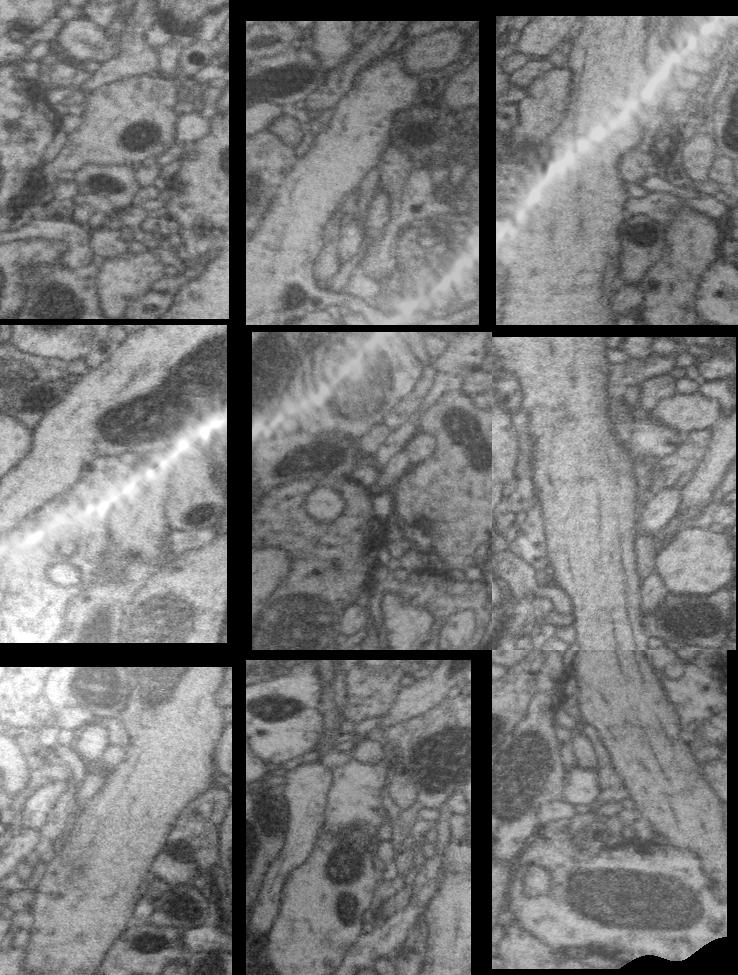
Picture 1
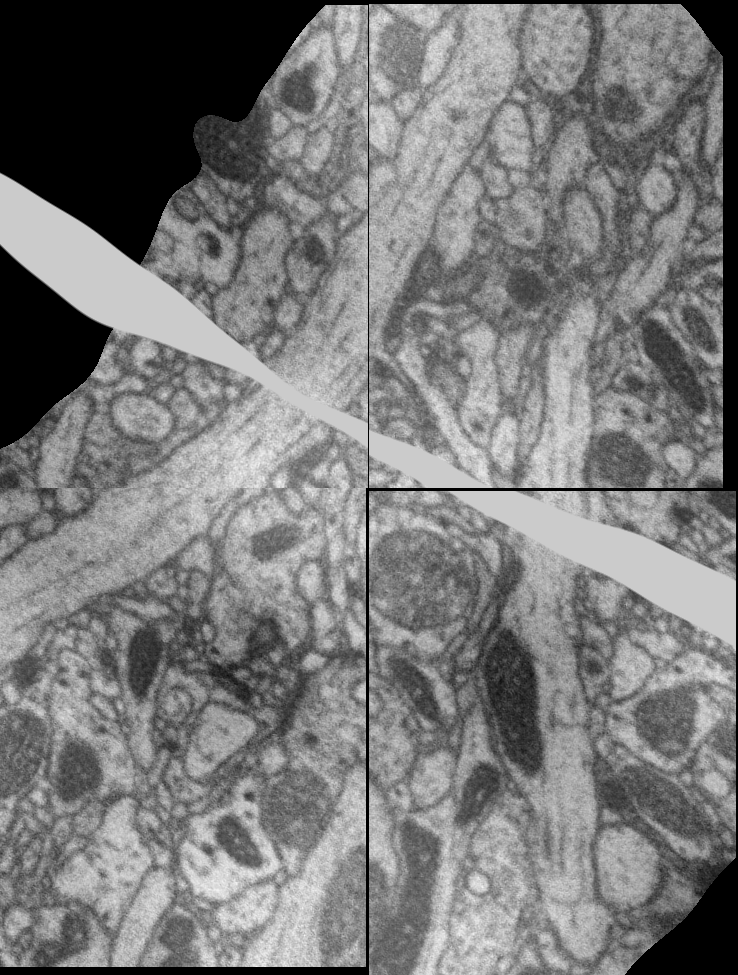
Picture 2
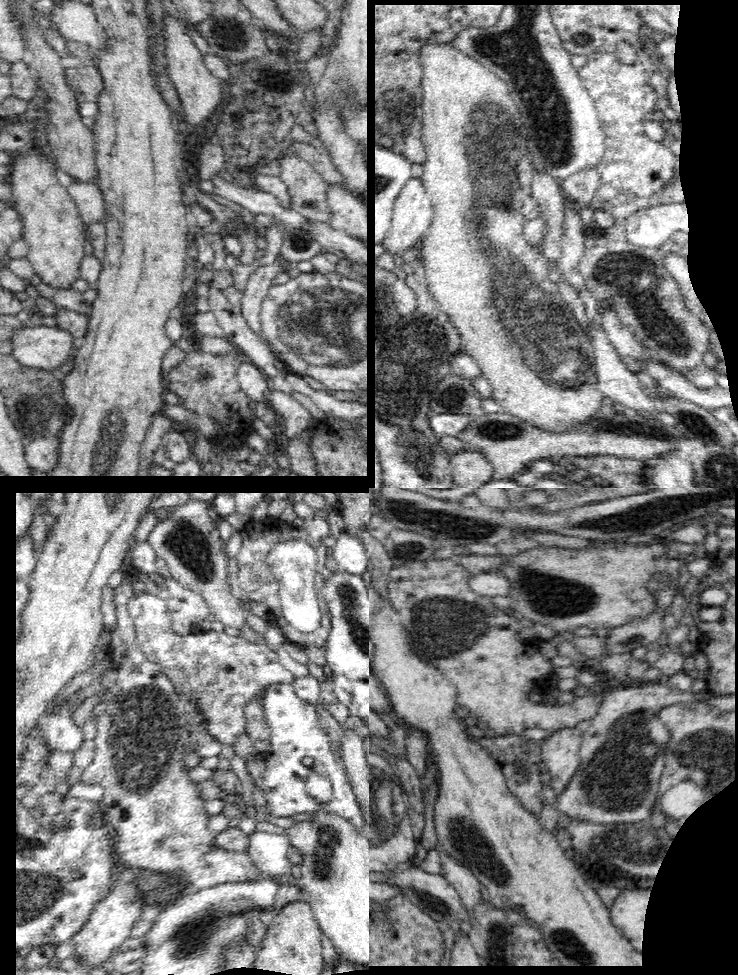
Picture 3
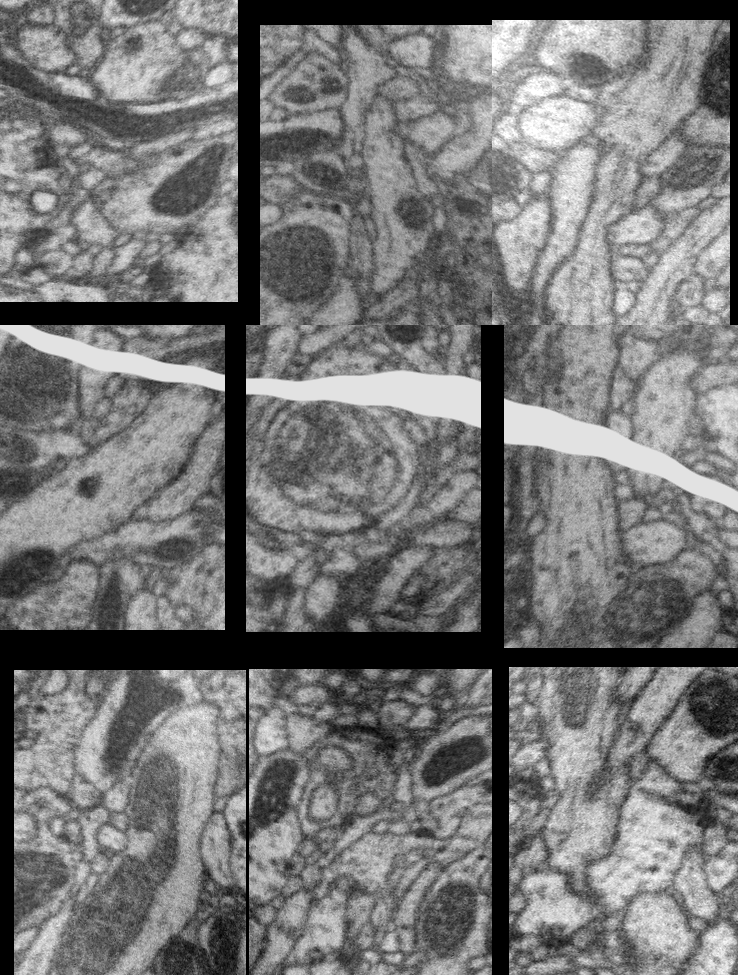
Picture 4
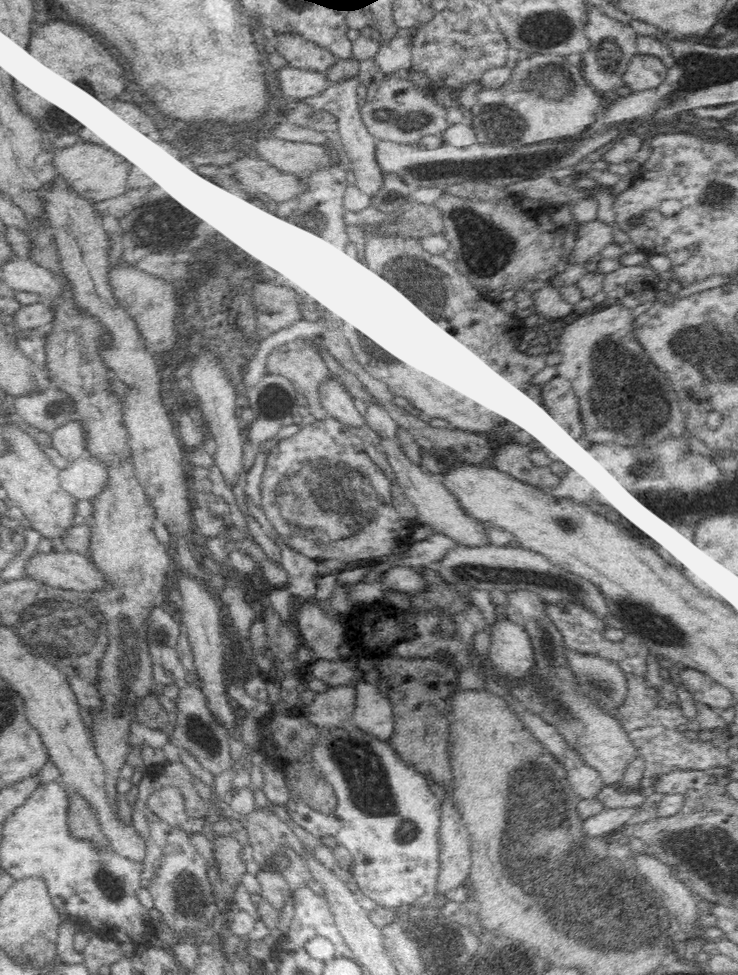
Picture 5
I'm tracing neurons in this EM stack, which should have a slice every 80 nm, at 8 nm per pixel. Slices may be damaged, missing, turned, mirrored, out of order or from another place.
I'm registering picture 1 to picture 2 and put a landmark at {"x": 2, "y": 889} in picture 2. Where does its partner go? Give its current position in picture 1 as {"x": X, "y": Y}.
{"x": 412, "y": 892}

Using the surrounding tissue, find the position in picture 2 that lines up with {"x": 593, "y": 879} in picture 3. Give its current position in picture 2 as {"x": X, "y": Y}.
{"x": 606, "y": 799}

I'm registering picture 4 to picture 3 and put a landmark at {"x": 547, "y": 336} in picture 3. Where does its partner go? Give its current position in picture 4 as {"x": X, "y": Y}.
{"x": 92, "y": 936}

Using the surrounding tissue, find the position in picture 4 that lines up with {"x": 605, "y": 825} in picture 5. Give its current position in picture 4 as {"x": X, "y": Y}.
{"x": 107, "y": 839}

